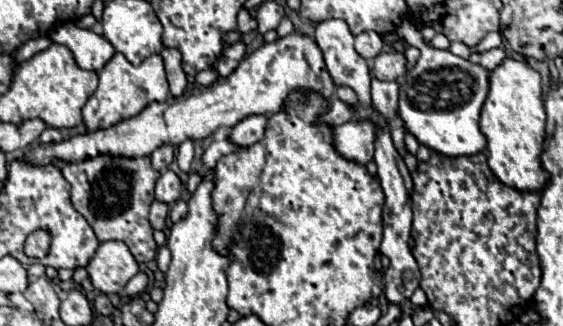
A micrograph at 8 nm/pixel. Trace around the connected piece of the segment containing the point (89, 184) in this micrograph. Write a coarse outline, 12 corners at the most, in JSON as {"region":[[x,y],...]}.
{"region":[[150,158],[68,162],[70,202],[96,238],[156,258]]}

